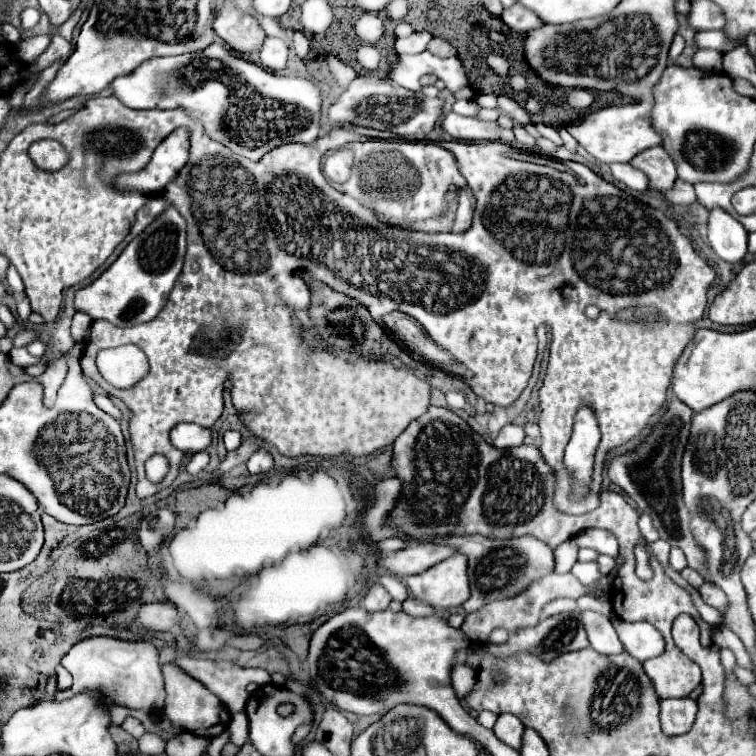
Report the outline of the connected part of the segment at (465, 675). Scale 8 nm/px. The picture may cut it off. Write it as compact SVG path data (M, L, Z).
M456 663L456 665L452 667L452 675L450 675L450 677L452 677L452 687L454 687L456 695L458 695L460 699L464 699L464 697L470 693L474 681L476 681L476 671L474 671L472 667L468 667L468 665Z

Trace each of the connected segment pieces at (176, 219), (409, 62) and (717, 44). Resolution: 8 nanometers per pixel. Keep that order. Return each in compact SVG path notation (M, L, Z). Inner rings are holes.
M170 205L126 245L120 257L94 283L76 291L74 309L92 315L92 319L106 319L118 327L132 327L154 319L168 301L168 293L182 271L184 253L186 221Z
M422 51L418 55L400 55L398 61L390 67L388 79L404 89L418 91L418 81L422 75L434 73L436 77L444 79L448 69L450 65L444 59L432 55L430 51Z
M702 31L702 33L696 33L694 41L696 41L698 47L710 47L710 49L716 49L720 53L726 53L726 51L734 49L736 45L740 45L740 43L728 41L722 31Z

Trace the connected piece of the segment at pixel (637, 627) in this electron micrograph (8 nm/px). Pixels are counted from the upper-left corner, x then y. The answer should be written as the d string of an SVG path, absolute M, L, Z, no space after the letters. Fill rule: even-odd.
M617 616L612 619L612 623L626 653L640 663L664 653L664 639L650 623L630 623Z

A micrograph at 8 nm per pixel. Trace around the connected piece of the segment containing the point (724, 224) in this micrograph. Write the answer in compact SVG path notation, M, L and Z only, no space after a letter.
M714 207L708 211L708 243L720 259L738 263L748 251L748 233L732 215Z

